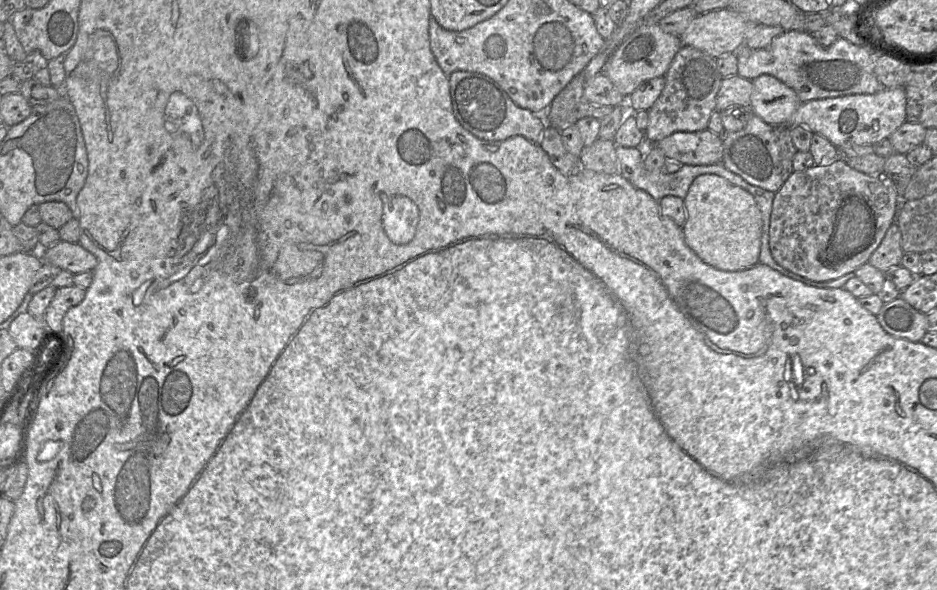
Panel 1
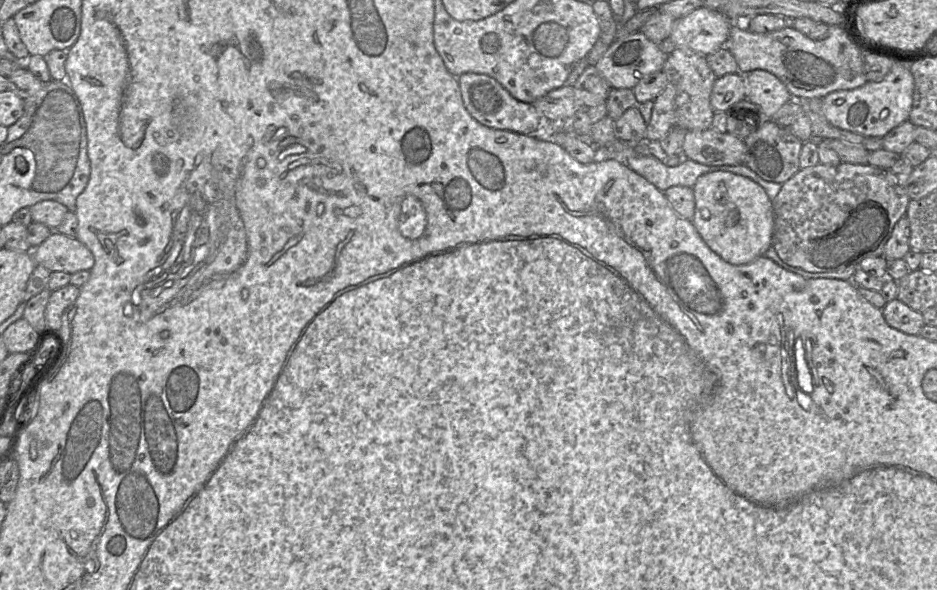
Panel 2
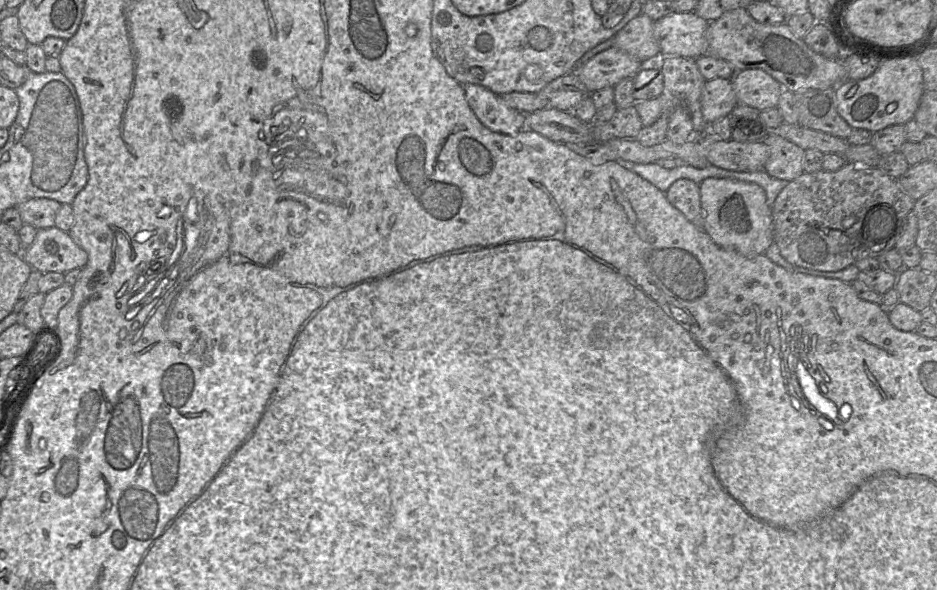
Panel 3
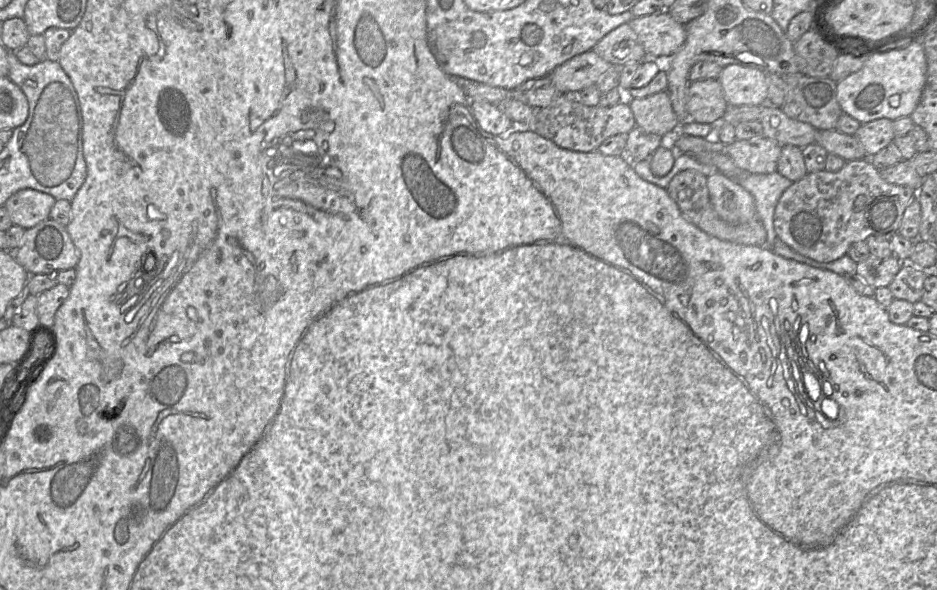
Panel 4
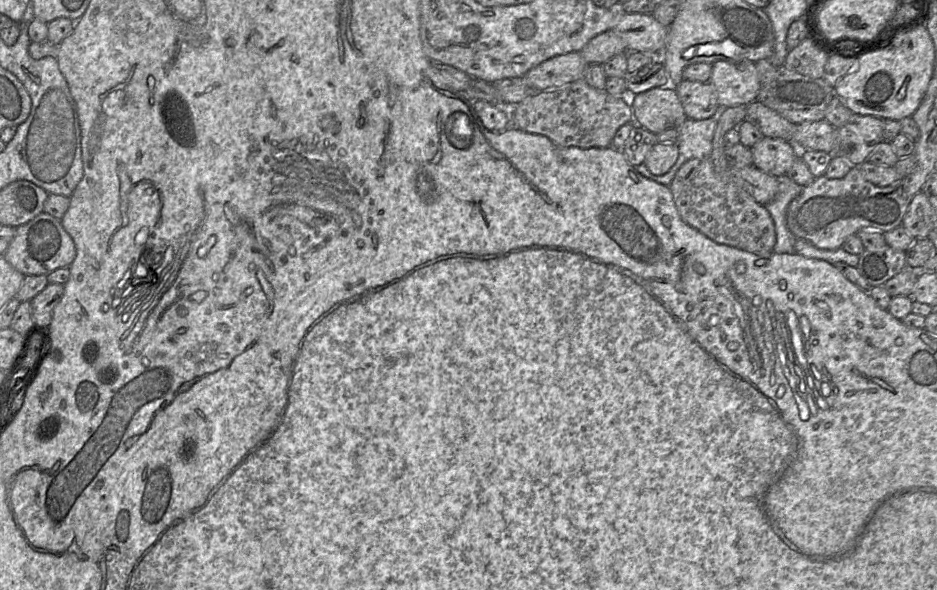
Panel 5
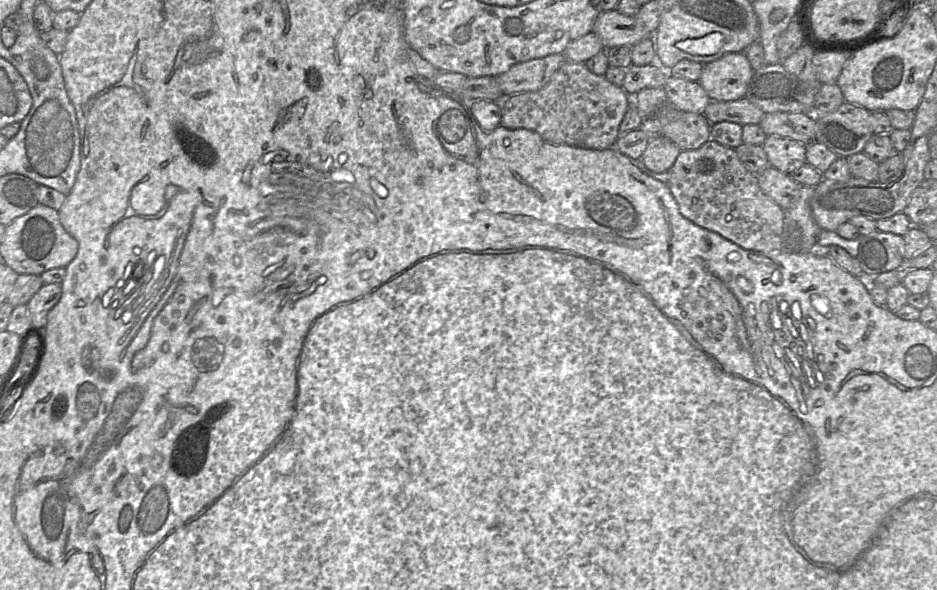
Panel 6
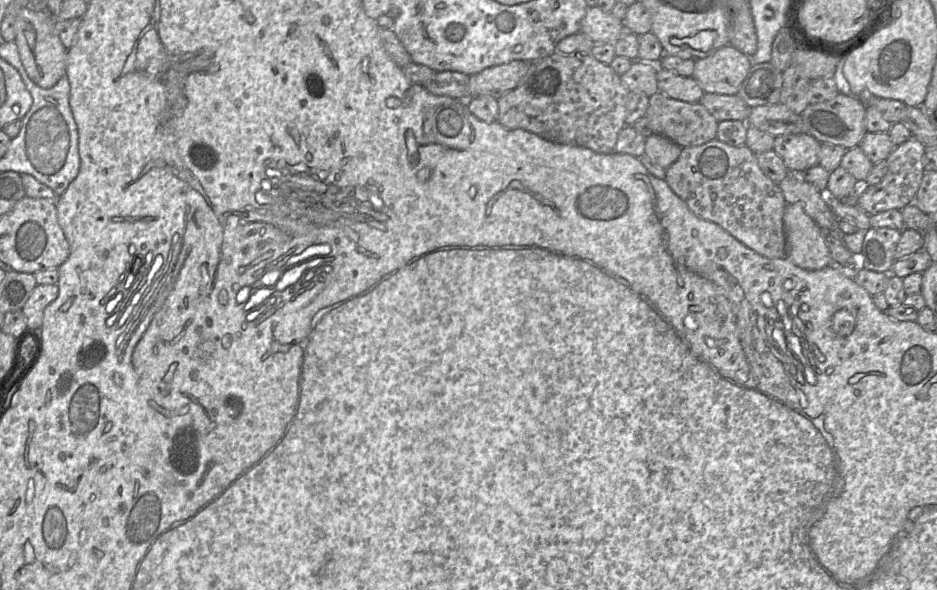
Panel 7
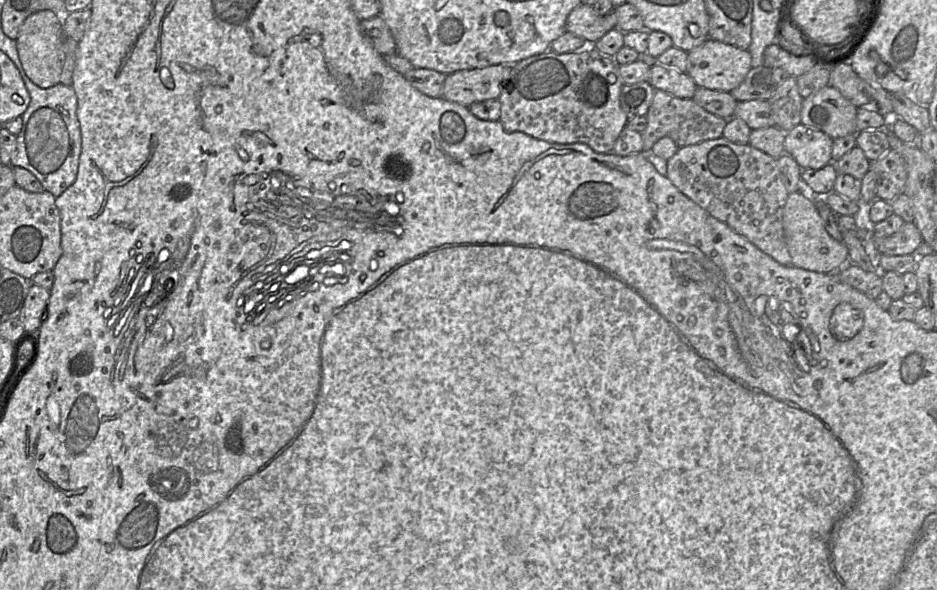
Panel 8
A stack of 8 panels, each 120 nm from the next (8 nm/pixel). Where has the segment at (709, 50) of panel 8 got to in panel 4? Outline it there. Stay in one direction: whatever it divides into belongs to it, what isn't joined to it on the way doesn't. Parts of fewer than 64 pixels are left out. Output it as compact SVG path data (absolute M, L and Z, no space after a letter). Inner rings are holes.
M740 64L724 66L718 80L729 106L764 105L768 101L766 73Z

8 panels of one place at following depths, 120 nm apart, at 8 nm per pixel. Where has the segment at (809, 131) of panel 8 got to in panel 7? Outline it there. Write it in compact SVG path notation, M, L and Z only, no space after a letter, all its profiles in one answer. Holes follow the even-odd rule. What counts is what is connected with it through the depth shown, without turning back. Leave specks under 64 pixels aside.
M803 132L775 137L773 151L790 172L800 172L819 165L820 145L812 135Z

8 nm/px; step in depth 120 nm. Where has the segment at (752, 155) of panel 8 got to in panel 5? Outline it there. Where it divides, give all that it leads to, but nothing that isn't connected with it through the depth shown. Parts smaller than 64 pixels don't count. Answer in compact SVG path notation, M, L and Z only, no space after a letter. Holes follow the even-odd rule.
M691 159L679 168L669 188L682 220L711 240L751 253L773 251L777 237L769 211L755 201L730 170L717 174L711 159Z

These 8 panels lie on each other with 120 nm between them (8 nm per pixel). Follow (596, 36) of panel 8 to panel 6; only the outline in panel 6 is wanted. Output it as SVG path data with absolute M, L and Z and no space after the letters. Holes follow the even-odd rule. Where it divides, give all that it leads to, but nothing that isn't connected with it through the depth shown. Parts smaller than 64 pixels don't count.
M616 10L600 11L593 31L605 49L627 45L632 47L642 39L653 36L638 24L634 16L627 16Z

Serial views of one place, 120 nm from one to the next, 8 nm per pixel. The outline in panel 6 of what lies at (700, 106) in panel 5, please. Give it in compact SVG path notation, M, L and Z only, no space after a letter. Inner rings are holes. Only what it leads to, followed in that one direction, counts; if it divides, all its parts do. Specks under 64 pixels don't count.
M669 75L664 86L669 105L682 111L704 114L711 99L698 81Z

